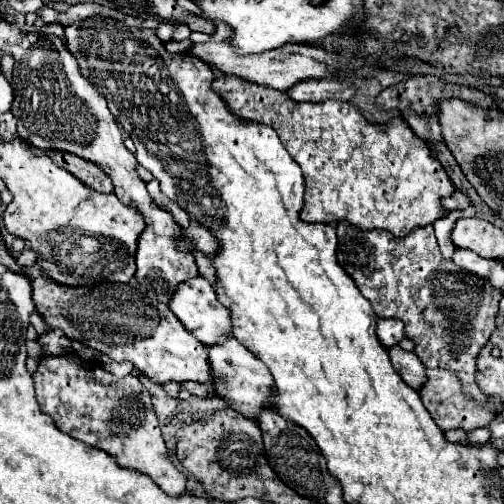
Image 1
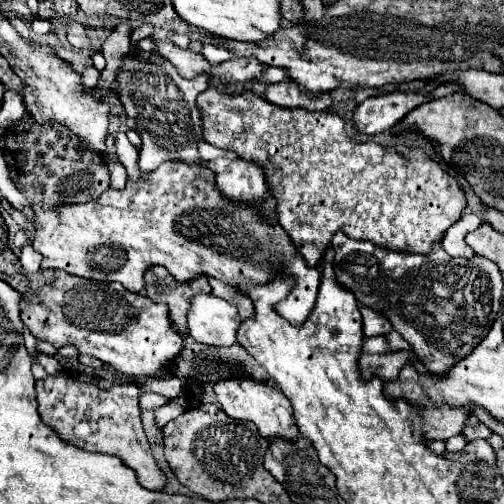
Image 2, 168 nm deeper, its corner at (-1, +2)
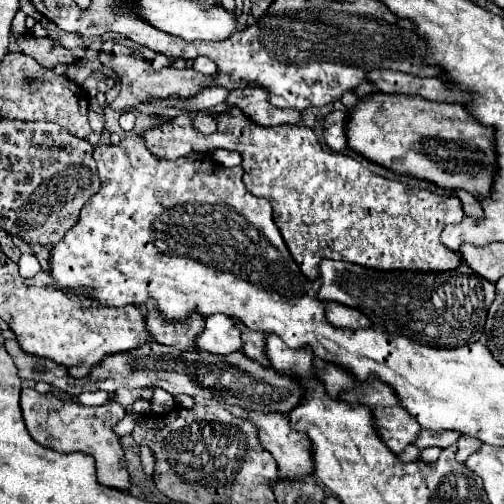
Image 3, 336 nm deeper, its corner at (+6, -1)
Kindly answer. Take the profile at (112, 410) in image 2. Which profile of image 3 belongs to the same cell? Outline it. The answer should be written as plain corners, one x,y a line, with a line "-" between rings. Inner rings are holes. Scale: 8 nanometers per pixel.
22,389
20,395
20,407
24,415
26,429
30,437
40,443
42,447
60,451
60,453
72,453
72,451
82,451
96,461
96,479
112,489
124,491
130,487
130,475
126,471
126,461
124,461
124,451
120,447
118,437
114,435
112,427
126,415
122,405
116,401
106,401
100,407
86,407
86,405
76,405
76,403
62,403
56,399
52,393
50,395
40,395
34,389

